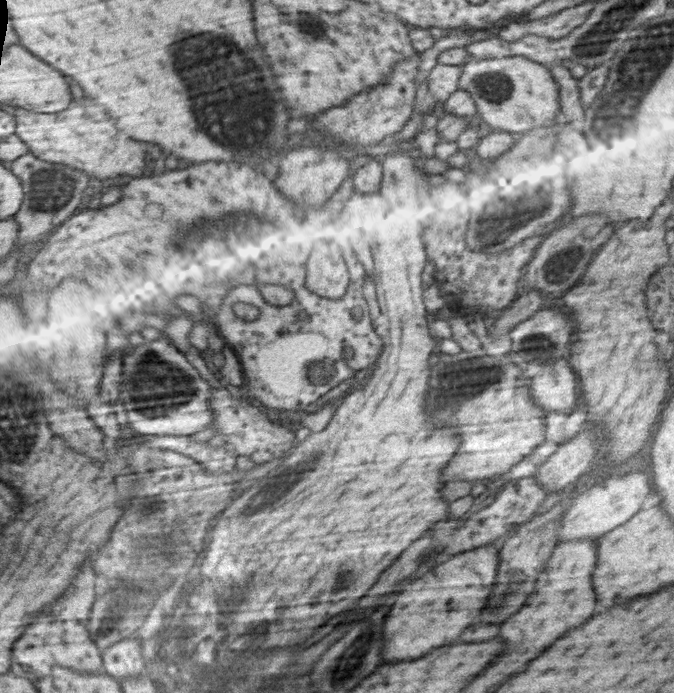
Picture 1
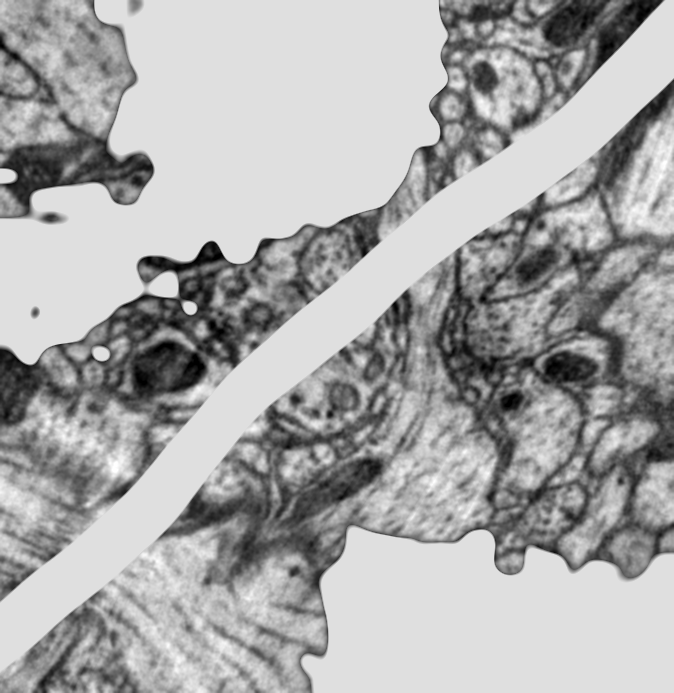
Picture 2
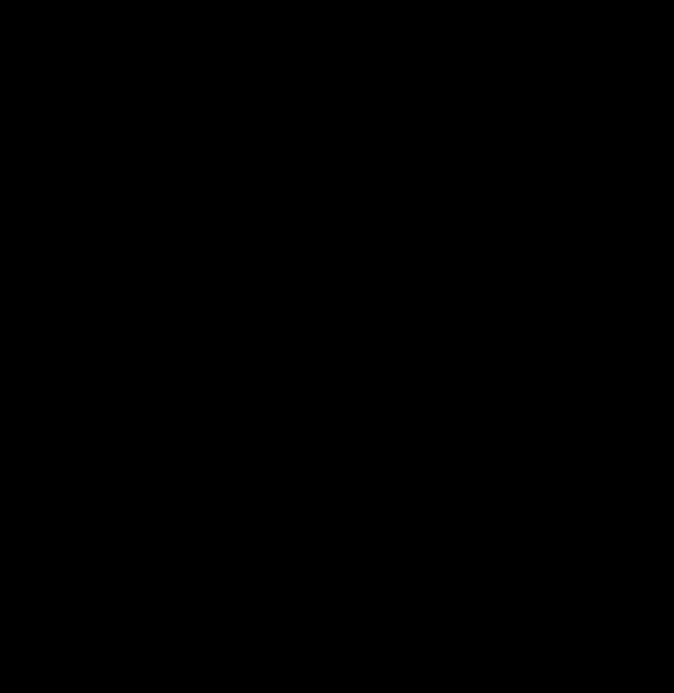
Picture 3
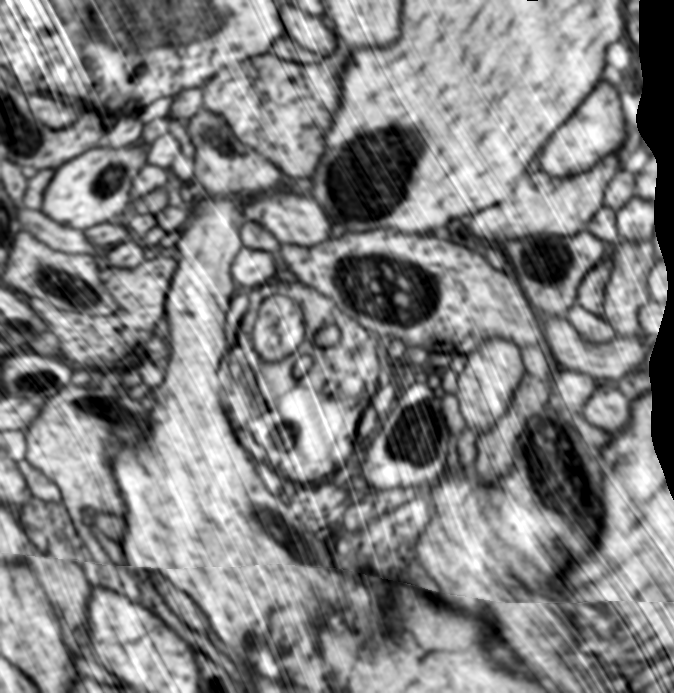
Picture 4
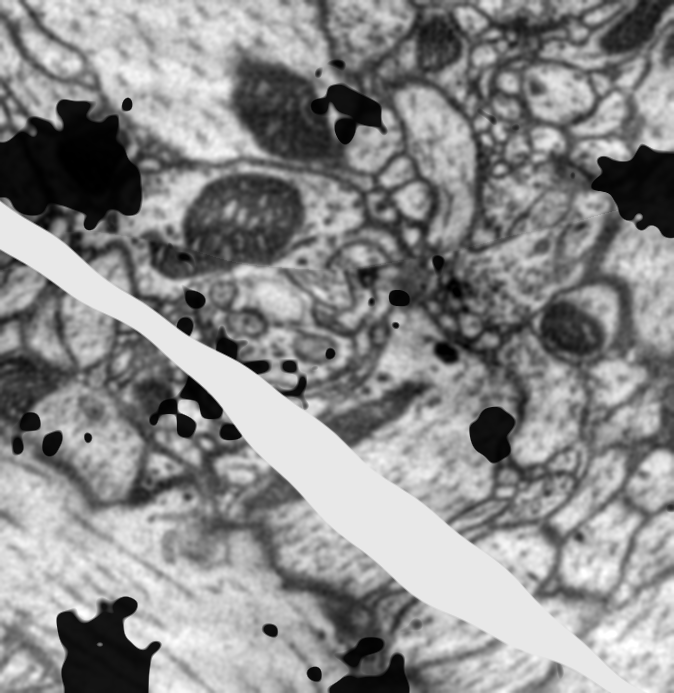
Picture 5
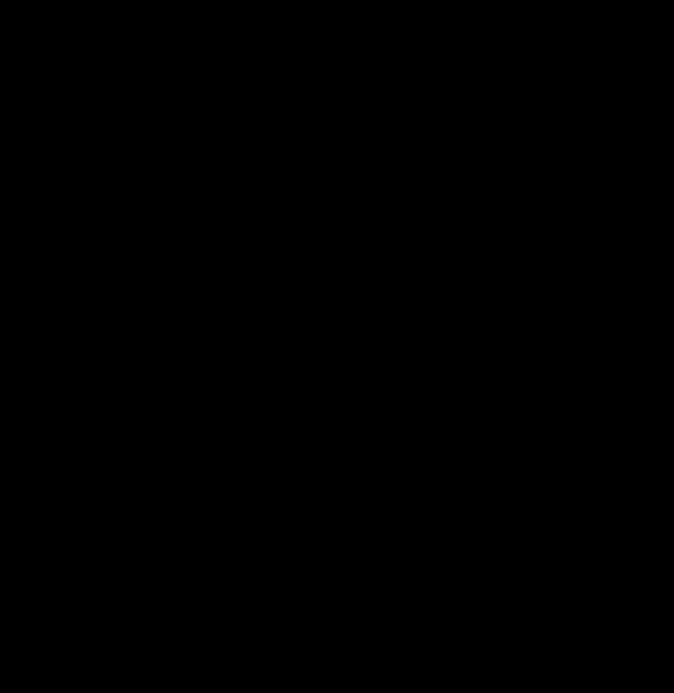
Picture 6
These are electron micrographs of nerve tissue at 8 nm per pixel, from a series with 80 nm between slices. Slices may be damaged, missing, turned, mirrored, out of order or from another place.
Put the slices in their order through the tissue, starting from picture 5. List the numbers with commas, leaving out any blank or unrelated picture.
5, 2, 4, 1

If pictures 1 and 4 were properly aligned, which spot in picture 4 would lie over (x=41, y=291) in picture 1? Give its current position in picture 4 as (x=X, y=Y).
(x=539, y=370)

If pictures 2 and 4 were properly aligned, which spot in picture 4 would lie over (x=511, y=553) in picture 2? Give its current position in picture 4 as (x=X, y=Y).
(x=124, y=593)

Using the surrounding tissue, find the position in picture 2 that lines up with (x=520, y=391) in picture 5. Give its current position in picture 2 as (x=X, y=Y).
(x=523, y=418)

